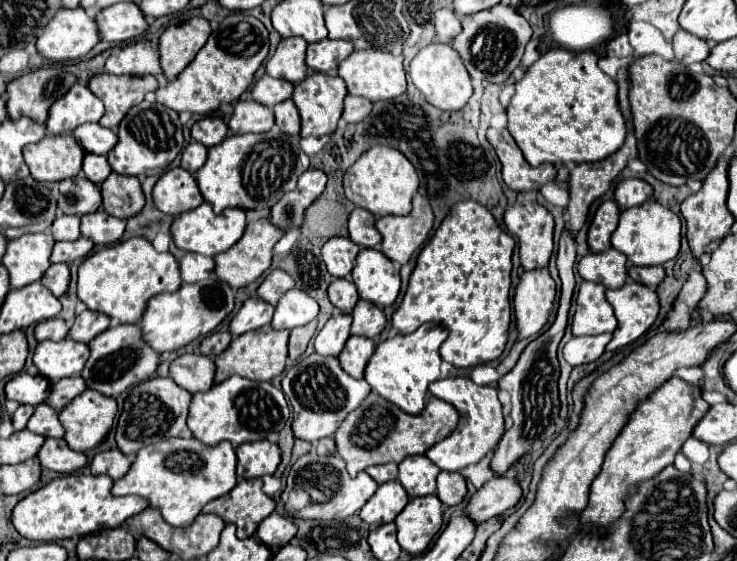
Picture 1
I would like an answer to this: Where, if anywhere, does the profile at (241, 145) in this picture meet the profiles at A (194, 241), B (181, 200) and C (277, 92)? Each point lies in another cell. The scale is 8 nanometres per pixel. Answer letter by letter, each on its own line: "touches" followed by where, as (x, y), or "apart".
A: touches (224, 210)
B: touches (198, 186)
C: apart

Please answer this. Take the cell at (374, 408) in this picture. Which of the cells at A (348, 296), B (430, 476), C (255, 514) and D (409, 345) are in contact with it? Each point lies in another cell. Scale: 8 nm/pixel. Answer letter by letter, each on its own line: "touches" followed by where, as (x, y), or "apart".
A: apart
B: touches (411, 455)
C: apart
D: touches (398, 406)

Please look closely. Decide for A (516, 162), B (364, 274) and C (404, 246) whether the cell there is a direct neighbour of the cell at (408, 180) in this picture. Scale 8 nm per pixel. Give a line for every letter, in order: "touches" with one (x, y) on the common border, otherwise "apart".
A: apart
B: apart
C: touches (400, 214)

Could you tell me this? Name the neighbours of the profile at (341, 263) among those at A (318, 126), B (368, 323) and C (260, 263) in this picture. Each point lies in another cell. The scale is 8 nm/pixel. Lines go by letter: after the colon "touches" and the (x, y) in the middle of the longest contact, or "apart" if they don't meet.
A: apart
B: apart
C: apart

